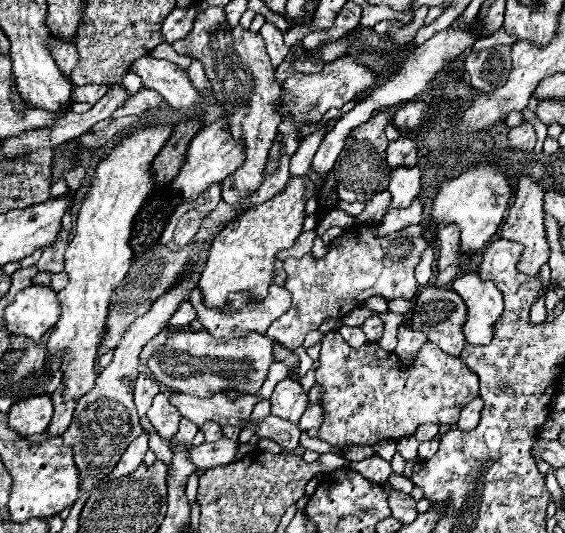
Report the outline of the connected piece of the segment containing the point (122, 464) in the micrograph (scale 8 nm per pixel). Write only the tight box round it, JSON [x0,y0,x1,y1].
[106,433,148,481]

